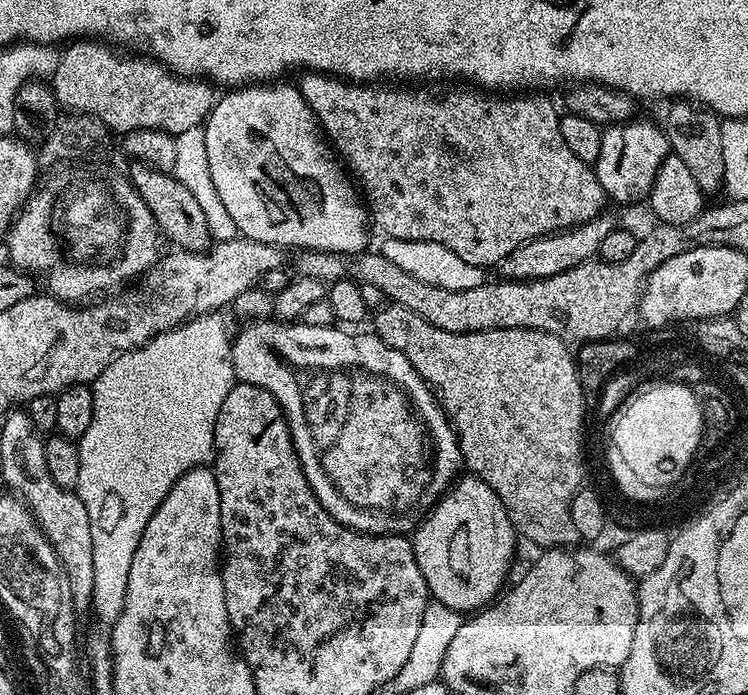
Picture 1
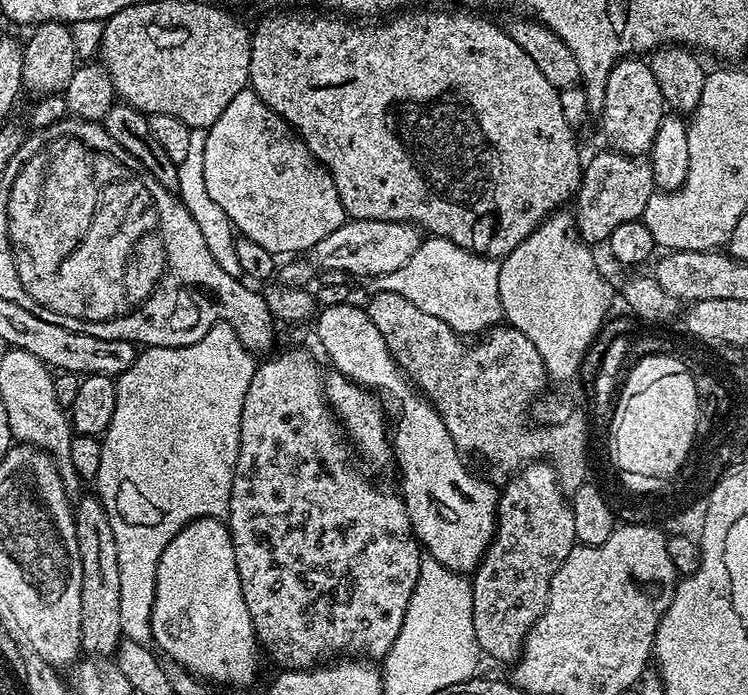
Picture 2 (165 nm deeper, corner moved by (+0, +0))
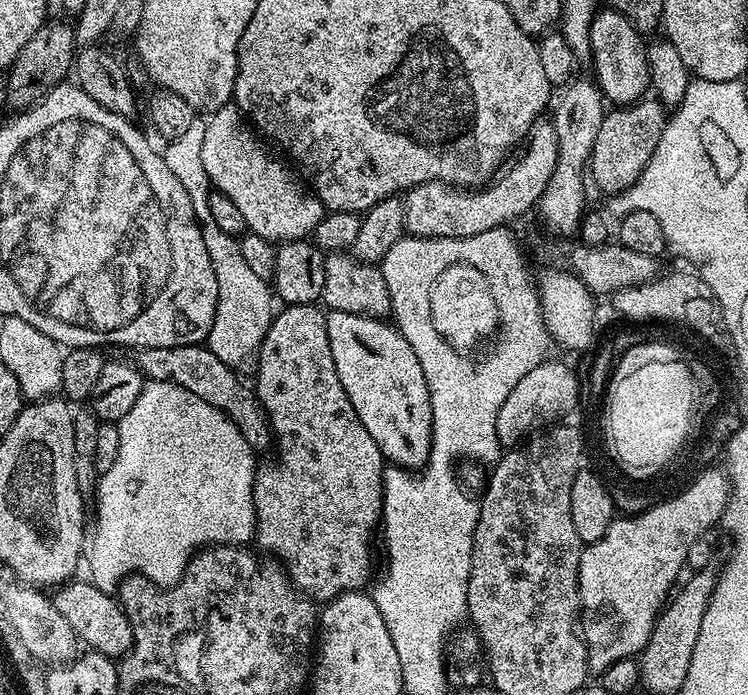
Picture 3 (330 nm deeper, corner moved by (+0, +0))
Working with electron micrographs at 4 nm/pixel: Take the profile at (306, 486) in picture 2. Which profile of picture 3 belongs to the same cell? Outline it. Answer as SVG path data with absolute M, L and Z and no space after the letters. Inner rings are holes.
M289 304L281 307L273 315L272 325L266 334L266 338L260 344L260 351L258 353L258 361L260 365L256 368L256 384L254 383L254 391L256 396L260 399L260 407L264 409L265 416L268 417L268 424L272 428L272 435L274 437L275 451L280 451L280 460L272 460L269 464L261 463L256 469L256 481L254 482L254 506L256 507L256 535L254 537L254 544L261 553L267 554L269 557L275 558L282 565L285 572L288 574L288 579L300 589L306 596L311 596L317 602L327 602L334 599L335 596L340 596L344 592L355 592L365 587L364 583L368 579L371 581L372 576L372 539L377 539L378 529L382 524L382 517L384 515L384 470L386 461L382 450L378 450L378 442L374 442L374 438L370 438L370 430L366 430L366 426L362 426L362 422L358 418L358 414L354 414L354 406L350 406L350 398L346 398L346 390L342 390L342 382L338 378L338 370L334 366L334 354L330 354L330 338L328 337L328 317L323 307L316 304Z

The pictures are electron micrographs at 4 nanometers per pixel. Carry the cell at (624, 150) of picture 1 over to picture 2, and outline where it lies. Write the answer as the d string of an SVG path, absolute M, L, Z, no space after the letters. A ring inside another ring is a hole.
M625 58L610 69L604 87L604 103L599 112L604 123L604 136L615 151L638 157L650 152L659 123L665 116L666 105L647 59Z

